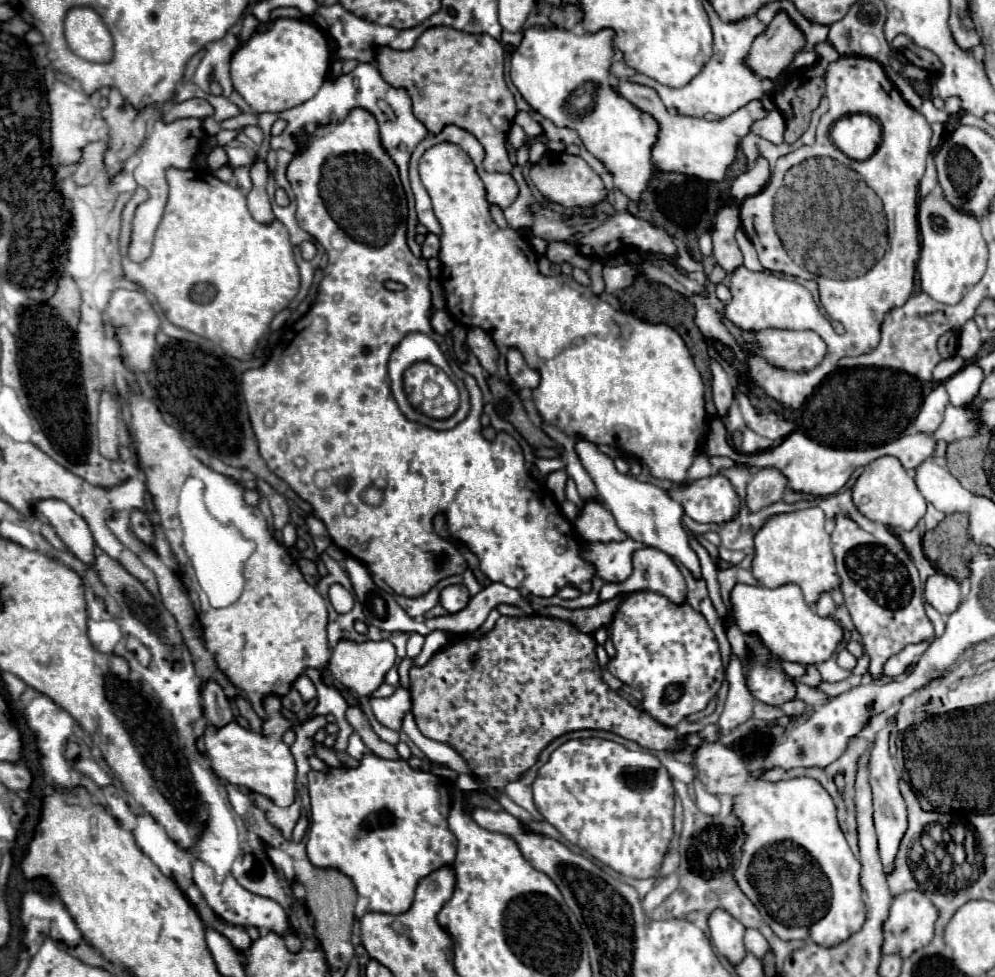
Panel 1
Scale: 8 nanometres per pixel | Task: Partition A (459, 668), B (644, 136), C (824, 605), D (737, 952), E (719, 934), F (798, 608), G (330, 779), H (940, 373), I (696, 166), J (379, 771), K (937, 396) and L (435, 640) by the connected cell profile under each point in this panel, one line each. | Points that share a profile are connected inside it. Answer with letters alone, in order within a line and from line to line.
A
B
C
D E
F
G J
H
I
K
L

